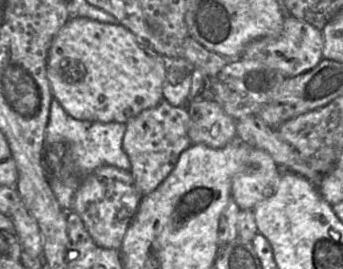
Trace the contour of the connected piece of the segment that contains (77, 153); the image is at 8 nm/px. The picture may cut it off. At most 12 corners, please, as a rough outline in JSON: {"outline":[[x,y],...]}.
{"outline":[[52,99],[45,147],[64,143],[69,174],[50,176],[62,210],[102,165],[130,169],[125,123],[77,120]]}

